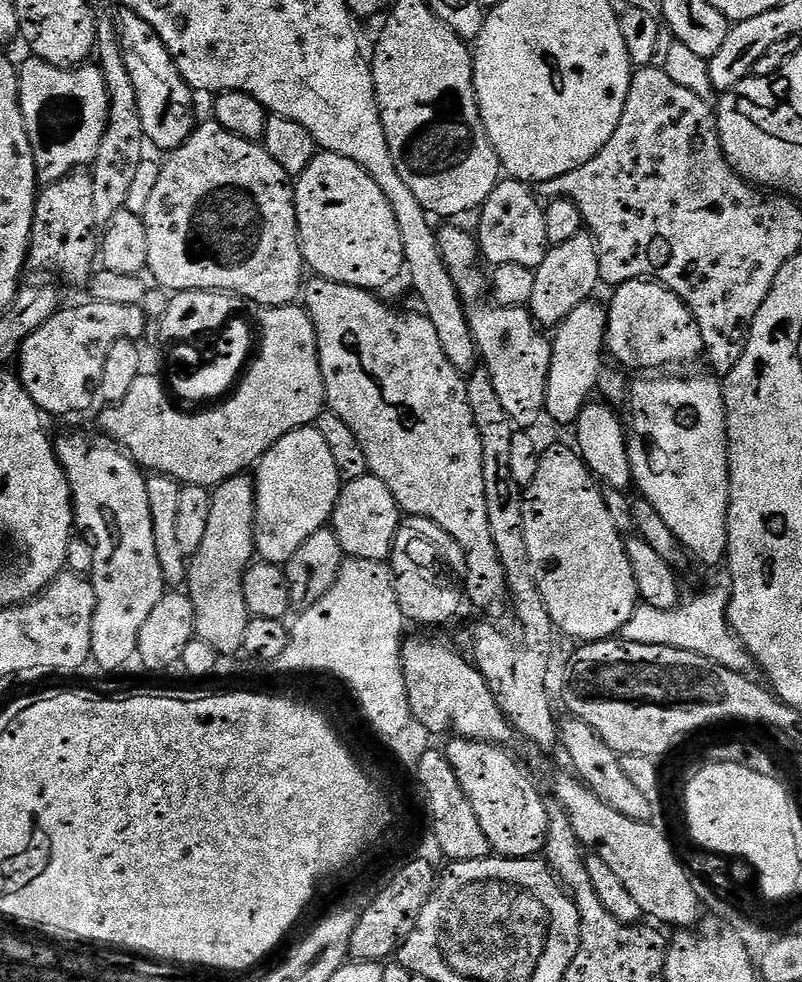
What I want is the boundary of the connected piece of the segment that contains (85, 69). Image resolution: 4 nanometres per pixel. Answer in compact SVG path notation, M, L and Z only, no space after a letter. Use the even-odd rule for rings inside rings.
M28 58L18 71L20 109L39 179L53 184L81 166L91 165L108 125L108 87L103 70L92 62L59 68L45 60Z

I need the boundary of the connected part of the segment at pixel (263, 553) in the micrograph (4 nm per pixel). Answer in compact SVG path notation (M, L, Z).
M314 426L299 428L282 438L278 438L278 442L274 442L274 446L270 446L270 450L266 450L266 454L260 459L260 463L255 465L254 483L256 485L256 517L254 518L256 556L265 564L279 564L281 566L290 558L294 558L294 554L298 551L298 546L302 546L302 542L306 542L306 538L310 538L310 534L314 534L318 529L325 527L331 521L332 511L338 502L342 487L338 466L334 466L334 457L331 456L329 448L326 447L326 441L322 439L322 434L318 434L318 430Z

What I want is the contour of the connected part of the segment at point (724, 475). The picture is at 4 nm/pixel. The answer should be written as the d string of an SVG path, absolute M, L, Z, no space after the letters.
M652 374L648 377L649 380L640 380L636 385L631 385L630 388L630 400L632 396L632 428L630 424L630 439L627 441L628 443L628 456L629 456L629 464L632 467L632 478L634 481L634 488L640 492L639 495L650 502L650 506L654 506L654 510L658 510L658 515L661 516L666 521L666 526L670 526L670 530L674 530L674 534L678 538L678 542L682 542L682 546L684 547L685 552L688 553L689 557L693 561L701 560L704 564L716 564L725 559L726 553L728 551L728 503L730 502L730 482L728 481L728 415L726 414L726 410L724 409L724 394L725 391L722 387L721 381L717 379L715 375L707 374L708 376L692 376L687 380L684 376L660 376L664 374Z

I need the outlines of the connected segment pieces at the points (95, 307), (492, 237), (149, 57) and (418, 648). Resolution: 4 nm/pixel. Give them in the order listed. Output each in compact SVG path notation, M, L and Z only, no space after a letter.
M93 299L87 303L77 308L61 307L22 342L18 357L20 385L41 413L68 416L71 412L84 412L92 403L97 403L110 346L119 340L139 341L145 335L146 317L141 305L118 306L115 302Z
M511 178L501 179L478 210L479 216L480 225L474 232L481 257L489 260L489 265L513 264L533 270L542 266L550 247L546 238L546 214L541 197L529 185Z
M121 7L119 11L120 45L126 70L130 70L130 79L134 82L134 94L138 94L138 114L142 114L144 139L151 147L153 144L156 148L168 148L167 150L180 148L190 139L194 127L192 88L182 78L162 38L156 36L154 26L138 18L134 10Z
M405 639L400 650L404 663L406 690L410 698L413 721L421 723L433 734L449 728L452 734L466 740L482 740L487 744L511 745L512 723L498 710L498 702L486 686L486 678L475 663L463 660L452 648L432 641Z

